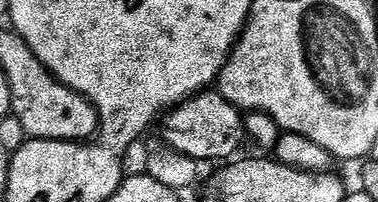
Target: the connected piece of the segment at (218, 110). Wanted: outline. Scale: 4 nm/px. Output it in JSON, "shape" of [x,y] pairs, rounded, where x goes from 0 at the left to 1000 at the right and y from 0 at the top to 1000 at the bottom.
{"shape":[[[537,450],[495,500],[479,500],[426,584],[426,619],[423,678],[466,748],[526,807],[595,802],[616,782],[640,698],[653,693],[643,564],[571,450]]]}

